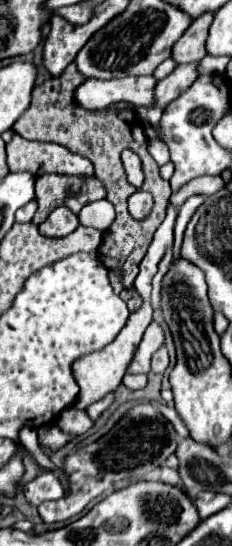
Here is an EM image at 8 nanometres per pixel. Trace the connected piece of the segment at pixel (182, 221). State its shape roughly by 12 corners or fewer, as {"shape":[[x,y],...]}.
{"shape":[[202,194],[190,196],[178,210],[174,254],[180,256],[182,234],[196,208],[204,202]]}

